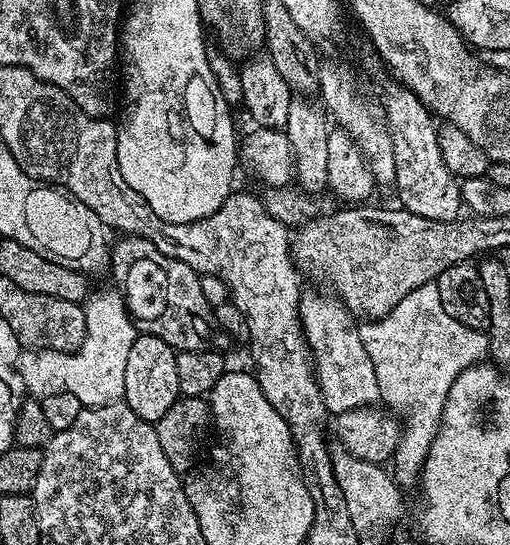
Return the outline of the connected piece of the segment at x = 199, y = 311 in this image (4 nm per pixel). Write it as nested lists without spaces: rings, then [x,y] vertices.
[[[123,235],[118,241],[113,241],[108,252],[108,269],[114,275],[117,291],[122,293],[122,299],[126,301],[126,310],[140,325],[141,331],[147,336],[155,336],[168,346],[172,346],[177,353],[188,350],[208,350],[212,347],[214,332],[216,333],[216,321],[214,309],[211,308],[208,298],[204,298],[204,290],[200,290],[200,275],[192,270],[192,266],[184,266],[176,258],[168,258],[156,246],[152,246],[150,240],[143,236]]]

